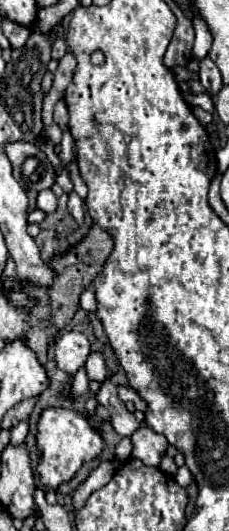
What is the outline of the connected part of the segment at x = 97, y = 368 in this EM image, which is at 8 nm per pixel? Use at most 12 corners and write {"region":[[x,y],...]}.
{"region":[[91,353],[91,381],[107,377],[103,355]]}

